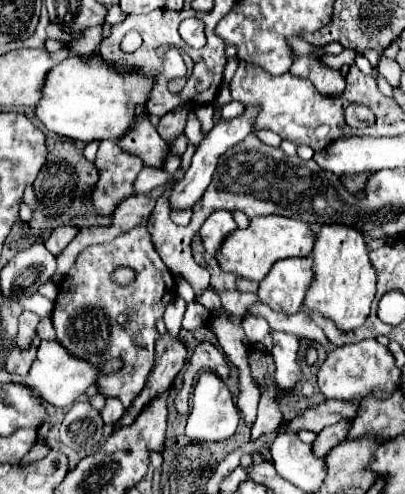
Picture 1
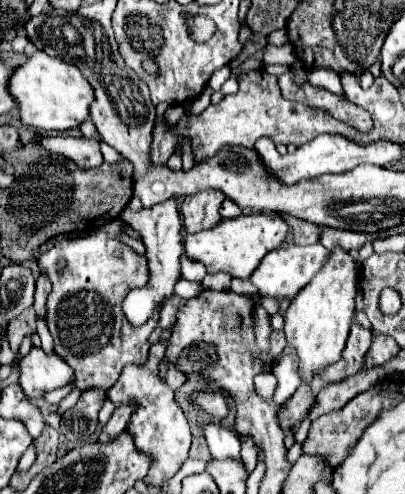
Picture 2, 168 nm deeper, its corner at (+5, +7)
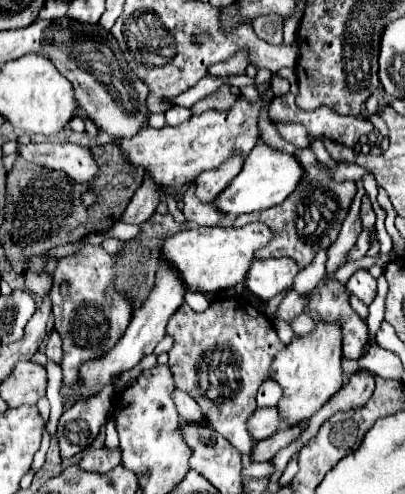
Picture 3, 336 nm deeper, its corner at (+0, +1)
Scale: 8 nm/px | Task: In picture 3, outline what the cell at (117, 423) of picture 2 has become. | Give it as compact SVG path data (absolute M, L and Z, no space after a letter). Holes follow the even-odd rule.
M100 448L100 450L92 450L86 452L84 458L80 460L80 468L84 470L96 470L96 472L108 472L114 466L118 466L122 460L122 452L120 448Z

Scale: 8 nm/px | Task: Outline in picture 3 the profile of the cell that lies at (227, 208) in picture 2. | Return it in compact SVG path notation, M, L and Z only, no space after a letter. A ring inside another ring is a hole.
M194 186L184 196L184 210L182 212L184 212L186 220L200 224L200 226L218 226L220 220L226 216L224 212L220 212L218 208L214 208L210 204L202 204L194 196Z

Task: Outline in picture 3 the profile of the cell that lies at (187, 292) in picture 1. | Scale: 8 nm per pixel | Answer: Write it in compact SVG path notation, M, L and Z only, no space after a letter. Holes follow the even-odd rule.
M186 292L186 296L184 296L184 302L192 308L192 310L198 310L198 312L202 312L202 310L206 310L208 306L210 306L210 298L204 298L200 292Z

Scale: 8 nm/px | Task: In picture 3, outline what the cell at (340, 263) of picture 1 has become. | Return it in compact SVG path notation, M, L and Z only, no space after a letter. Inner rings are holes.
M316 320L314 330L310 334L296 334L296 338L274 358L270 378L274 378L284 388L284 394L278 402L278 410L282 414L280 426L302 424L312 414L316 414L322 404L342 388L342 376L342 326L340 322Z

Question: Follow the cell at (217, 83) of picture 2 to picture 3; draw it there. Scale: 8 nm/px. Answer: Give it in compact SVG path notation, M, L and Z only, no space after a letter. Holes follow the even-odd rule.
M238 52L236 56L232 56L230 60L226 62L218 62L214 66L208 68L208 74L212 76L240 76L244 74L248 66L248 60L246 60L246 52Z

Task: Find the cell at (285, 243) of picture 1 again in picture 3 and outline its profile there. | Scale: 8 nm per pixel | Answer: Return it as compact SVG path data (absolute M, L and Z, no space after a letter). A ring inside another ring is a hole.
M252 222L242 228L194 226L166 238L162 244L162 254L182 274L188 290L218 292L218 290L228 290L246 280L246 274L254 260L254 252L268 246L272 236L274 236L272 230L262 222Z

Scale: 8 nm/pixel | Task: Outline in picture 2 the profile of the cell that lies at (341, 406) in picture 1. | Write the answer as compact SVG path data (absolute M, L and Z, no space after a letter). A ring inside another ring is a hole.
M301 384L301 388L297 388L297 392L291 396L289 404L275 408L281 428L287 432L289 428L299 426L299 422L309 414L313 402L315 402L315 396L313 396L309 384Z

